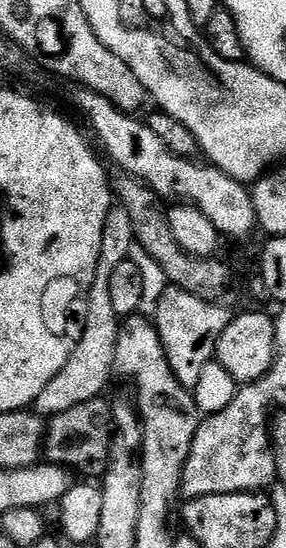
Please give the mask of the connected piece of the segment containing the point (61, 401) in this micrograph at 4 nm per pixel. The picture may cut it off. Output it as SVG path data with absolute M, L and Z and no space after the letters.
M121 206L111 207L108 218L104 218L104 230L100 238L100 258L98 269L94 275L94 281L90 287L90 301L86 311L86 323L82 330L82 340L78 343L68 362L40 390L40 394L34 400L33 411L43 418L49 418L56 414L64 414L64 410L72 410L74 406L80 406L82 402L92 402L103 395L102 392L112 381L114 369L114 354L116 352L116 338L120 327L120 317L112 307L112 298L108 294L108 282L110 275L130 258L130 250L135 247L132 230L132 220Z

